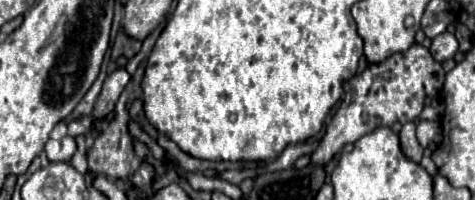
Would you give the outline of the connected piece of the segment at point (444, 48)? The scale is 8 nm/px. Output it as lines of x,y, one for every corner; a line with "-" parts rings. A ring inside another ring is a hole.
443,32
439,36
433,38
433,44
431,44
431,54
437,62
443,62
447,58
453,58
455,52
457,52
459,44
457,44
457,38
451,34
451,32

